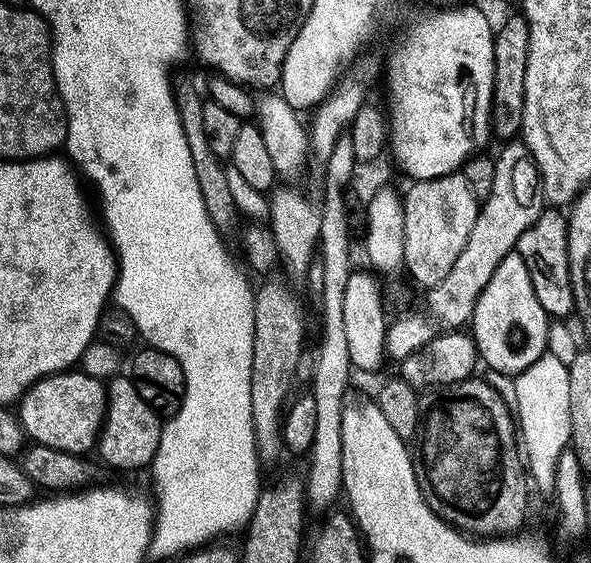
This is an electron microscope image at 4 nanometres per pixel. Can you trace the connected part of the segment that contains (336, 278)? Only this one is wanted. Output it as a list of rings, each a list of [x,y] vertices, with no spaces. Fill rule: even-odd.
[[[341,136],[334,144],[334,152],[328,163],[322,166],[324,172],[324,198],[320,200],[321,232],[318,252],[322,260],[322,308],[324,310],[324,334],[314,368],[311,397],[317,405],[317,431],[314,432],[314,444],[309,450],[310,468],[305,475],[305,499],[307,505],[319,512],[329,506],[343,491],[342,476],[342,436],[341,420],[344,415],[344,403],[348,398],[350,374],[354,372],[347,347],[346,331],[343,330],[343,297],[346,285],[354,266],[350,264],[350,224],[346,206],[346,190],[352,180],[352,173],[358,169],[354,156],[354,144],[351,137]]]

